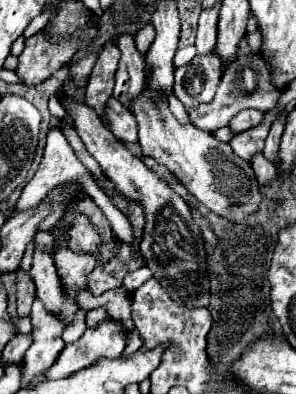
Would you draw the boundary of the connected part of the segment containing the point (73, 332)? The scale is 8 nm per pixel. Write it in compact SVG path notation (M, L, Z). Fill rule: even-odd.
M79 308L79 316L75 316L75 324L73 324L73 326L67 326L67 330L63 332L63 340L65 340L67 344L69 344L69 342L75 342L75 340L87 330L85 314L87 314L87 310Z

